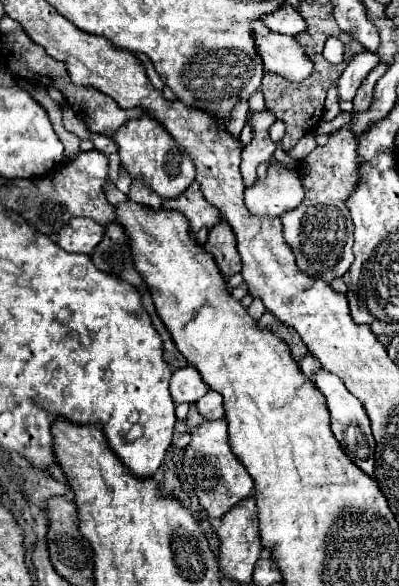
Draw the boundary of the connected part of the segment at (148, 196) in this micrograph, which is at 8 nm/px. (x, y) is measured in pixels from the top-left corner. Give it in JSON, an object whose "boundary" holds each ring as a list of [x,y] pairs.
{"boundary":[[[131,183],[131,191],[129,191],[129,199],[133,199],[139,205],[145,205],[149,209],[159,209],[161,207],[161,199],[157,199],[153,195],[153,191],[149,191],[145,187],[145,183]]]}

